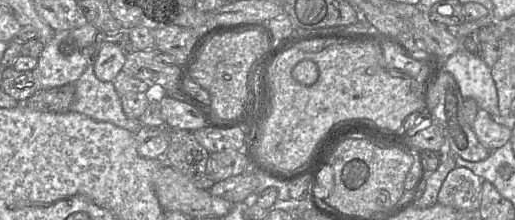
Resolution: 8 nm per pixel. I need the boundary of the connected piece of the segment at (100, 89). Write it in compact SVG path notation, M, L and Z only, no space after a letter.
M91 59L82 75L73 83L75 98L67 111L81 113L96 121L110 122L136 134L143 126L128 118L113 82L99 80Z

